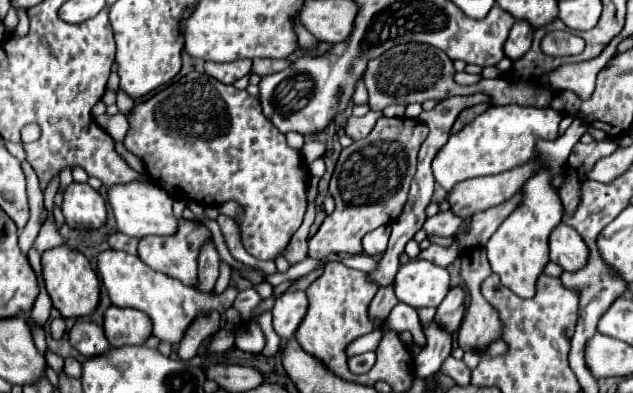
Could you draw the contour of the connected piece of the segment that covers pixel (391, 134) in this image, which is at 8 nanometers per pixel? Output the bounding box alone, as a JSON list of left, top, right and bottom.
[308,117,428,259]

